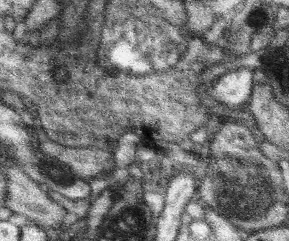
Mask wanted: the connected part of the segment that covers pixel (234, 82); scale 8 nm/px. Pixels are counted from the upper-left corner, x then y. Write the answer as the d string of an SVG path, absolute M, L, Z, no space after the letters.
M241 67L225 73L206 91L206 97L219 103L217 107L247 105L252 93L253 71L250 67Z

